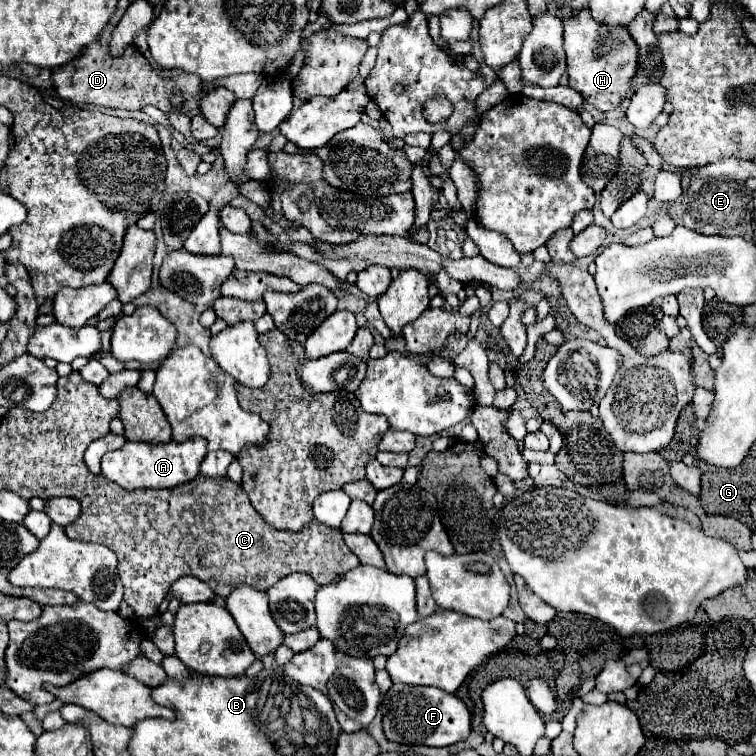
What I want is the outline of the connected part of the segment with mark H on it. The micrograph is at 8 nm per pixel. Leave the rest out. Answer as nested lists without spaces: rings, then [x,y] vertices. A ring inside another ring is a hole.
[[[590,10],[564,18],[564,50],[568,60],[570,88],[582,92],[598,110],[614,110],[620,102],[632,96],[632,80],[640,68],[638,46],[624,26],[604,26],[596,22]]]

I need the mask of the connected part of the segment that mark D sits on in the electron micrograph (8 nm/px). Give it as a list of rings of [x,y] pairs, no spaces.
[[[94,40],[84,46],[80,56],[70,60],[64,66],[52,70],[52,84],[60,98],[70,100],[72,104],[94,104],[94,106],[112,106],[126,110],[142,110],[144,104],[154,104],[160,110],[174,110],[170,96],[174,90],[180,90],[184,96],[202,96],[200,78],[196,74],[178,74],[164,76],[160,70],[154,70],[152,64],[140,54],[138,48],[126,48],[122,56],[110,56],[106,40]]]

